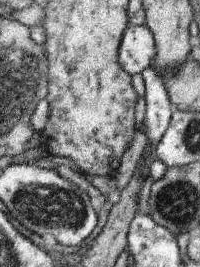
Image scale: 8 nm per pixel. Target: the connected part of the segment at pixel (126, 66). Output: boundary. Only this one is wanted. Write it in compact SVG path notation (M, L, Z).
M129 25L119 44L119 63L128 74L141 73L155 60L157 48L150 29L146 25Z

